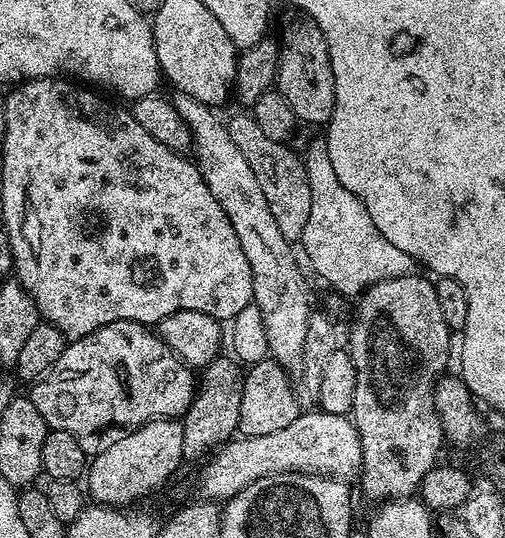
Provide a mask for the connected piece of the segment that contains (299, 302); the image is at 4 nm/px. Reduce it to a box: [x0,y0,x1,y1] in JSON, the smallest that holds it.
[173,94,313,373]

